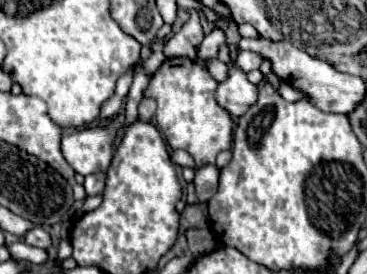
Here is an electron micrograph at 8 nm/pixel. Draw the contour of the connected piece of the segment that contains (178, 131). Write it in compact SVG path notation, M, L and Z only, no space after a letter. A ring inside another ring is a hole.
M176 57L166 59L162 63L162 67L152 75L150 85L144 93L154 97L158 103L156 123L164 133L168 145L172 149L188 151L194 157L196 167L214 163L220 151L232 147L234 121L232 115L216 103L214 99L216 87L218 81L200 63L188 57Z

